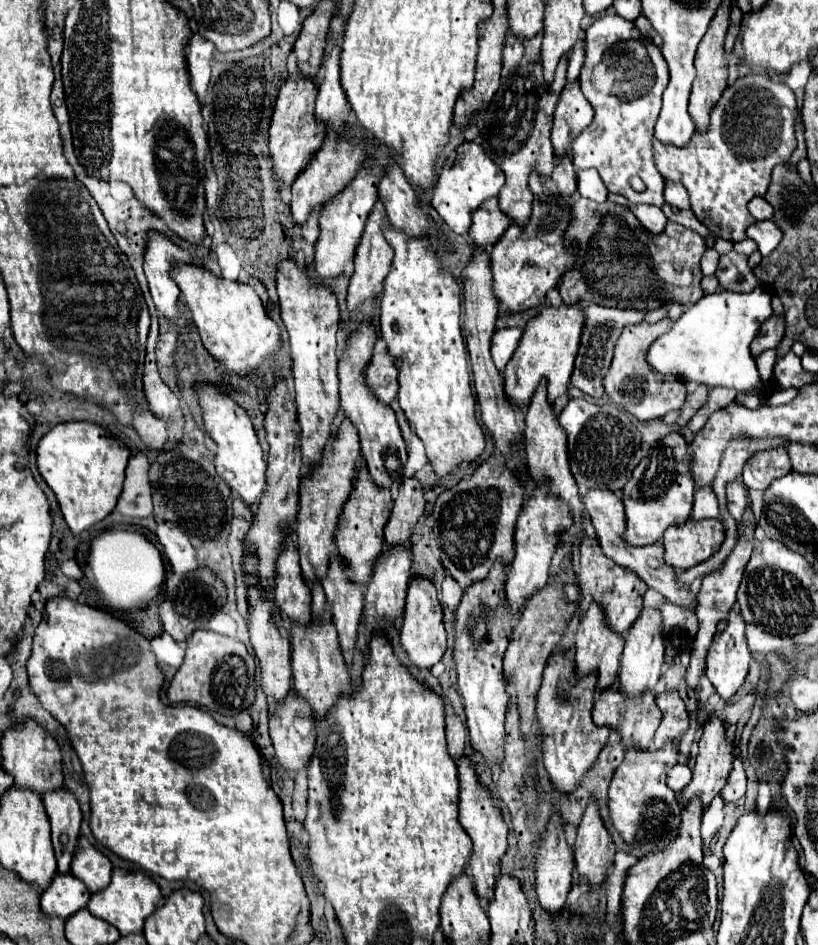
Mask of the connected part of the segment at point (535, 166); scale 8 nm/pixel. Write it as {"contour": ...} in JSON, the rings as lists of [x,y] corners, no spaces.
{"contour":[[[524,58],[516,70],[512,70],[512,74],[504,74],[500,90],[496,90],[480,122],[484,152],[502,168],[506,176],[506,182],[498,194],[500,208],[518,224],[526,224],[532,210],[534,196],[528,190],[530,172],[538,170],[542,176],[548,176],[554,168],[554,148],[550,142],[552,112],[566,84],[566,68],[568,58],[562,58],[560,66],[556,68],[556,78],[548,86],[542,76],[542,64]]]}

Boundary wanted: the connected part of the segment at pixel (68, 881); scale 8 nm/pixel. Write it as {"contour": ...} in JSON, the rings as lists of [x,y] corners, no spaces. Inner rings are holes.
{"contour":[[[56,872],[50,886],[42,892],[40,902],[46,914],[68,918],[76,910],[86,908],[88,898],[90,890],[80,880],[76,880],[70,872],[68,874]]]}

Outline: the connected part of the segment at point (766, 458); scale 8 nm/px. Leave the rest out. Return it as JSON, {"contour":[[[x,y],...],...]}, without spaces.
{"contour":[[[772,448],[764,452],[756,452],[746,464],[742,472],[742,482],[750,490],[766,490],[774,478],[780,478],[792,470],[786,448]]]}

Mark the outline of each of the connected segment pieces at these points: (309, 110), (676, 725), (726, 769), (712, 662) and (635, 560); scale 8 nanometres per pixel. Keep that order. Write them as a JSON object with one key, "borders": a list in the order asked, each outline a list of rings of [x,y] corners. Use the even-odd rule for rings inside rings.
{"borders":[[[[300,72],[294,78],[286,78],[282,84],[276,106],[270,120],[270,156],[274,162],[274,178],[276,186],[290,186],[300,170],[310,162],[312,154],[322,146],[326,136],[326,126],[316,122],[314,102],[316,102],[318,86],[312,78],[300,78]]],[[[664,690],[656,696],[658,708],[662,712],[662,722],[654,736],[654,746],[662,748],[666,742],[678,742],[680,736],[688,730],[688,712],[684,708],[682,698],[676,690]]],[[[710,716],[704,726],[702,726],[702,738],[698,742],[698,754],[694,758],[694,768],[692,768],[692,780],[690,784],[684,788],[684,806],[688,804],[690,798],[698,796],[704,804],[704,808],[708,808],[708,804],[712,802],[712,798],[716,794],[720,794],[722,786],[728,780],[728,774],[732,772],[732,762],[734,762],[734,742],[730,742],[728,738],[728,730],[726,730],[726,722],[718,716]]],[[[734,612],[730,614],[726,630],[716,634],[708,648],[706,664],[706,676],[718,694],[724,700],[732,698],[742,686],[750,666],[750,650],[746,646],[742,616]]],[[[590,490],[584,496],[584,506],[590,512],[598,542],[608,558],[612,558],[616,564],[636,572],[650,588],[656,588],[668,602],[672,602],[672,604],[692,604],[694,602],[694,596],[690,594],[690,586],[680,588],[676,582],[676,570],[672,570],[672,566],[664,566],[664,550],[658,544],[656,546],[628,546],[628,542],[624,542],[624,504],[614,492]]]]}

